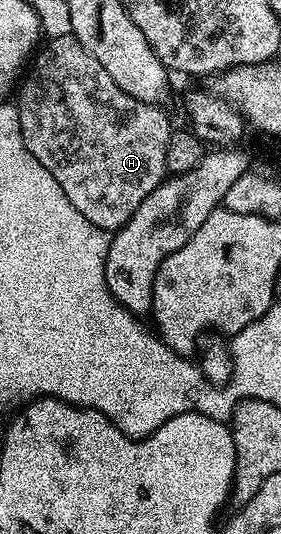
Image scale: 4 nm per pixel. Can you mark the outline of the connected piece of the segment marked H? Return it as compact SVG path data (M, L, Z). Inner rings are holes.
M57 35L50 37L46 43L34 53L31 69L29 64L27 77L26 72L22 77L23 85L22 80L18 85L21 138L29 154L33 154L33 158L37 158L37 162L41 162L41 166L57 178L57 186L65 190L77 211L85 214L85 218L98 228L118 230L168 175L165 150L169 146L173 125L160 105L146 104L121 90L121 86L109 78L105 66L101 66L101 62L97 62L85 46L81 46L76 36Z

